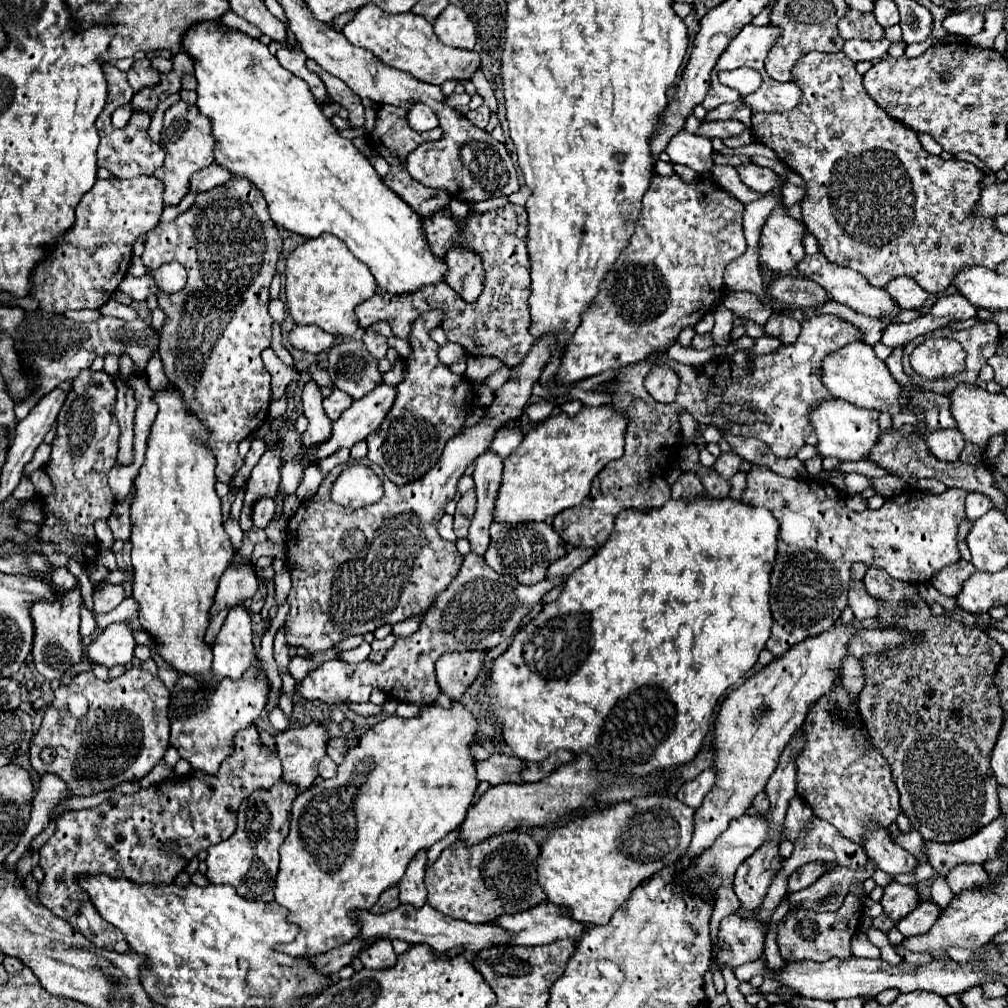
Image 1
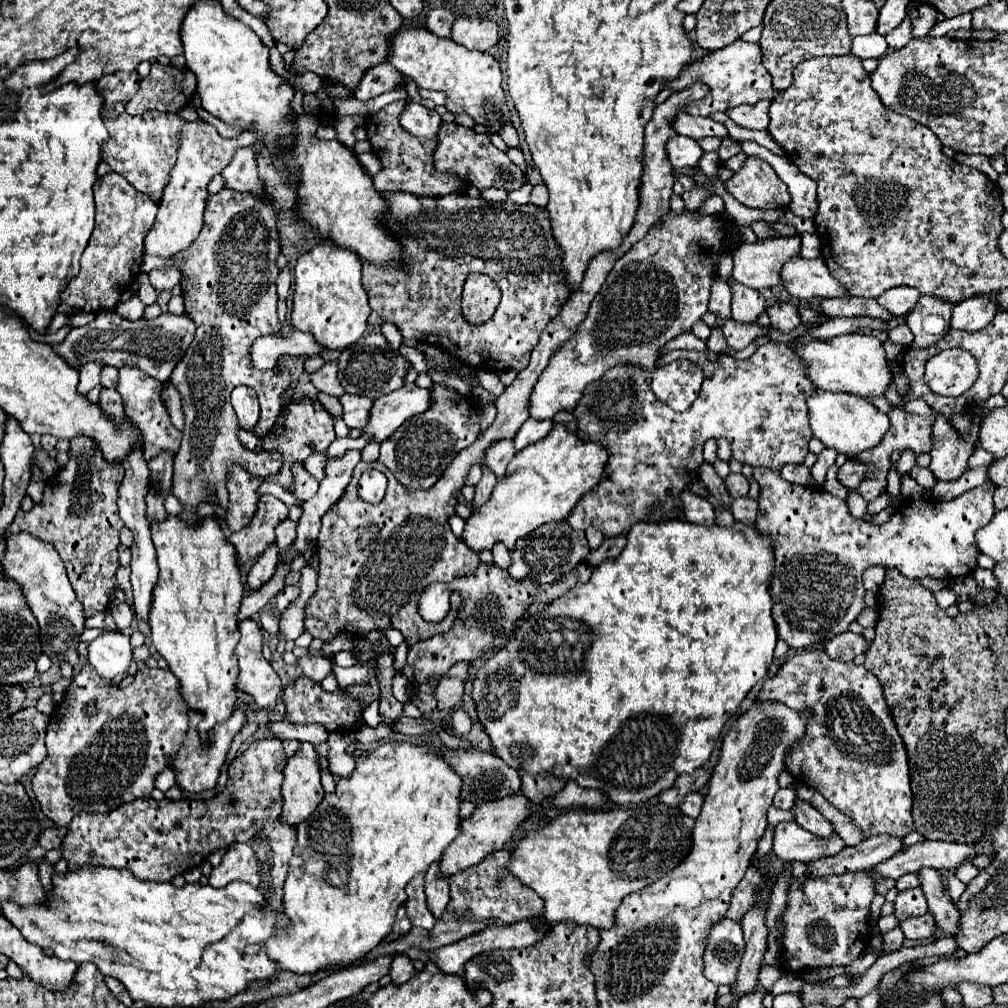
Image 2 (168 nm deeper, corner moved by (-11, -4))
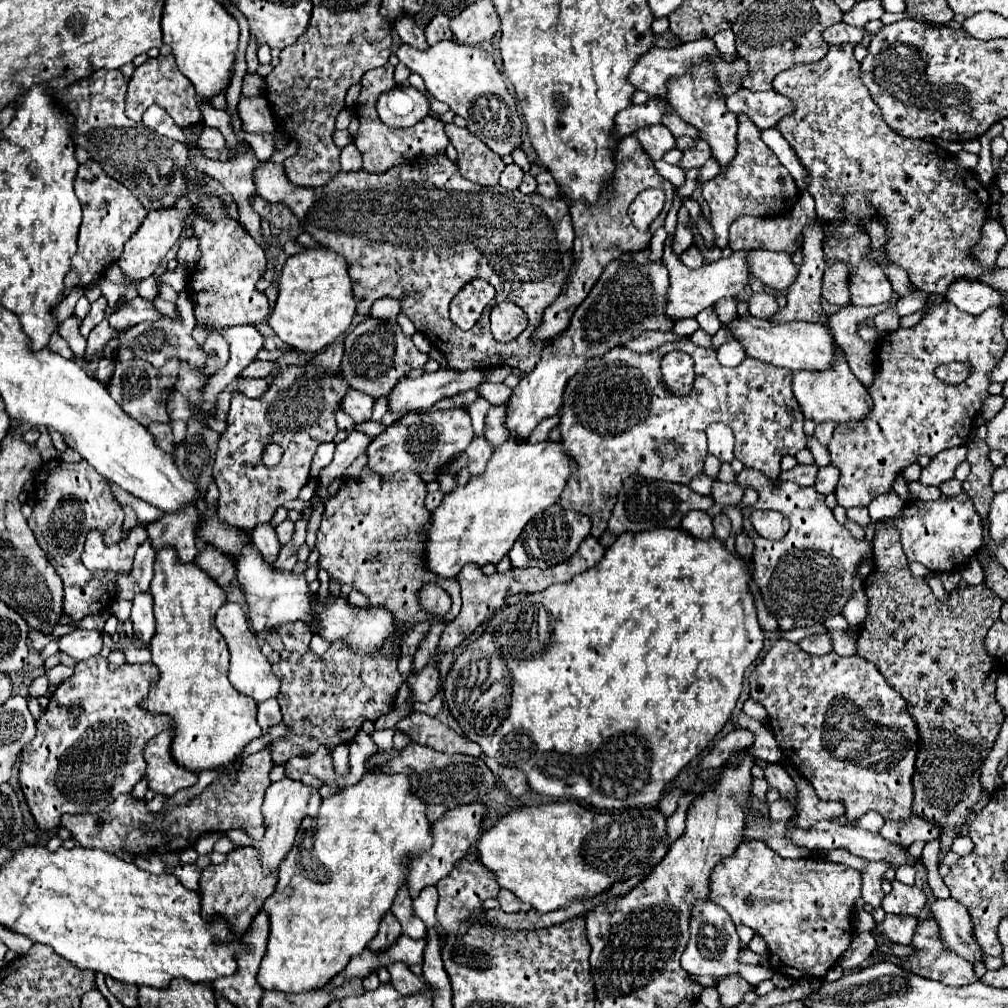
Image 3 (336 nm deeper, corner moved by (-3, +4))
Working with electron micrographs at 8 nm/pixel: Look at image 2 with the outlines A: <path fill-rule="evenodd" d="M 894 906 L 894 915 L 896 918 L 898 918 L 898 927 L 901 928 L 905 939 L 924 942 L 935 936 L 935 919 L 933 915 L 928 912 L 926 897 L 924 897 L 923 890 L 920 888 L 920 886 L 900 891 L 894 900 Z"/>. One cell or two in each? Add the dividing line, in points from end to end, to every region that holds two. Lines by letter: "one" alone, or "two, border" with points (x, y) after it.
A: two, border (927, 911), (925, 914), (904, 918), (899, 922)

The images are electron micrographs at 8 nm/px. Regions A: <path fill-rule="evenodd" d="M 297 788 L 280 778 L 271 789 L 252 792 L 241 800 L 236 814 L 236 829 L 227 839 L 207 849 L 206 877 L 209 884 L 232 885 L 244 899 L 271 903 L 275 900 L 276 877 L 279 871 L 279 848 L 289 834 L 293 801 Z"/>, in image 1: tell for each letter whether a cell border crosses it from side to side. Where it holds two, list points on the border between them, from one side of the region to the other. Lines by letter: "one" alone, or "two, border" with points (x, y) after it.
A: one

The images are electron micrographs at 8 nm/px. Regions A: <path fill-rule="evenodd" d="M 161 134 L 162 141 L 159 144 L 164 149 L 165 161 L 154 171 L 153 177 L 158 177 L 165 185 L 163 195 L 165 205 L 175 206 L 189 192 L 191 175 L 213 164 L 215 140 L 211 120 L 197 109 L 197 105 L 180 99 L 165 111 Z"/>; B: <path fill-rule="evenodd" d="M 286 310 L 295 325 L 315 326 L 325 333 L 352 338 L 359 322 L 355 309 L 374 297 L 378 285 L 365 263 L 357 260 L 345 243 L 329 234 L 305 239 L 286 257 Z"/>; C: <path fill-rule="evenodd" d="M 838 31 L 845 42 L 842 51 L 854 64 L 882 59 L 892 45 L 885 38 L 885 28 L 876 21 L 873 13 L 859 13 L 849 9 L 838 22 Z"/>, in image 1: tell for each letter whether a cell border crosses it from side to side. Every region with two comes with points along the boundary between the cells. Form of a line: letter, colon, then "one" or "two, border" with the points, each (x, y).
A: one
B: one
C: two, border (885, 38), (882, 40), (866, 40), (861, 38), (845, 40)

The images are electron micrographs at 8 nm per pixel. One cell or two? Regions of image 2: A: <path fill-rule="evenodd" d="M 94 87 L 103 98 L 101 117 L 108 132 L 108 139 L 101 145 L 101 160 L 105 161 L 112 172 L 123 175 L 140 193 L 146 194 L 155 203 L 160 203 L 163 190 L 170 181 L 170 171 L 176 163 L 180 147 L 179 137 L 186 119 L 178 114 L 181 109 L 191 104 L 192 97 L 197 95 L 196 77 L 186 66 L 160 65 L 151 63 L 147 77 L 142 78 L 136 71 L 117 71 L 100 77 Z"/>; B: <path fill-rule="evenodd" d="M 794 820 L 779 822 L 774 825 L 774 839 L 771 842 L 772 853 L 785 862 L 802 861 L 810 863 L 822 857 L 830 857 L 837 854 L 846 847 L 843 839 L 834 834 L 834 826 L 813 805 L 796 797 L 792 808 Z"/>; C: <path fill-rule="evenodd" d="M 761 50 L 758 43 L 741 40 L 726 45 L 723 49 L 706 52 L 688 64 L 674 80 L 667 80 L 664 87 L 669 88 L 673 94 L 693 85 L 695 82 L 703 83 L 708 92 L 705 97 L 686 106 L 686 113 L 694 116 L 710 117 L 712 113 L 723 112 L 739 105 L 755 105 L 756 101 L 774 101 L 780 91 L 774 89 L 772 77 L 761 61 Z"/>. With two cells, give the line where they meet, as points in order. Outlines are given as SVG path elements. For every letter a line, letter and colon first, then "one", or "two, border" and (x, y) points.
A: two, border (143, 78), (137, 91), (124, 105), (125, 111), (132, 115), (154, 110), (177, 114)
B: two, border (794, 819), (816, 836), (825, 838), (833, 834)
C: one

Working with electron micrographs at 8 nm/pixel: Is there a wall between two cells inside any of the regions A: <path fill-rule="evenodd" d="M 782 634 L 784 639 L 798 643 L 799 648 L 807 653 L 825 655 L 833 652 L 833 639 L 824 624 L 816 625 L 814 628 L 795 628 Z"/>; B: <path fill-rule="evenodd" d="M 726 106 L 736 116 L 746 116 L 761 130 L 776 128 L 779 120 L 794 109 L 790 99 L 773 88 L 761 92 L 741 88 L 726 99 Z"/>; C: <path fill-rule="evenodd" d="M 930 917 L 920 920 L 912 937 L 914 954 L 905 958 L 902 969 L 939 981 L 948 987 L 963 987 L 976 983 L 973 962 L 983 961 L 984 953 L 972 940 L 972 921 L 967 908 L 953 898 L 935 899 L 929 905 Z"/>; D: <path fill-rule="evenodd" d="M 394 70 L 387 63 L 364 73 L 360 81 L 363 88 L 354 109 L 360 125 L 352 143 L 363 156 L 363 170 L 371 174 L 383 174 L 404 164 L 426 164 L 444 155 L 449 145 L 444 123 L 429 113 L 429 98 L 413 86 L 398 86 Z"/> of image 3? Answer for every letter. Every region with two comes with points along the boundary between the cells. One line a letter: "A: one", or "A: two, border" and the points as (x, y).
A: two, border (828, 630), (807, 634), (798, 643)
B: one
C: two, border (929, 917), (934, 919), (938, 940), (946, 948), (972, 962)
D: two, border (397, 86), (383, 92), (375, 100), (376, 112), (387, 125), (407, 127), (429, 115)

